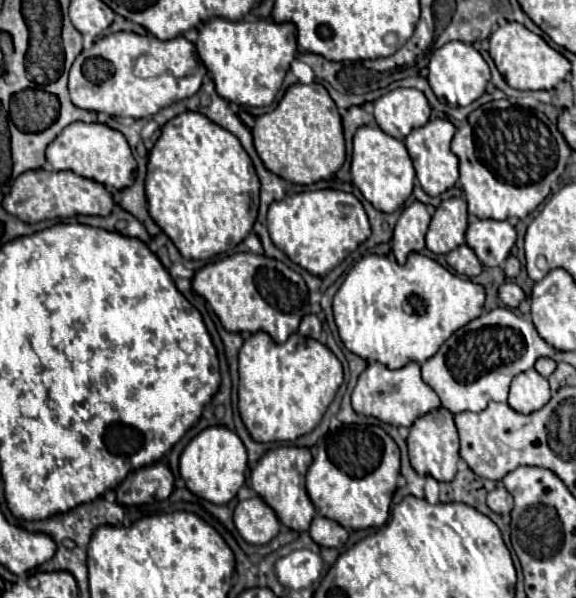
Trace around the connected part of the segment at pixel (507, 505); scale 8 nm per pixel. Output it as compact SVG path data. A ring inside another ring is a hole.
M499 482L497 486L495 486L495 490L491 490L489 494L487 494L487 506L495 512L495 514L499 514L499 516L509 516L511 514L511 510L513 510L513 498L509 496L509 492L505 490L505 486Z

